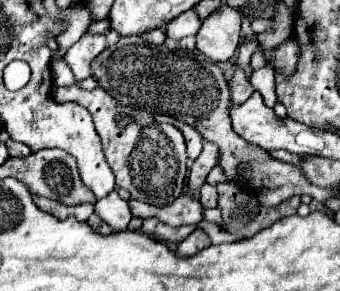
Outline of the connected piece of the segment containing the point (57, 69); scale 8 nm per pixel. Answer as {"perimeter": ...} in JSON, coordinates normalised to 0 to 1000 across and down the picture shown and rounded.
{"perimeter":[[[159,186],[153,199],[153,268],[159,268],[159,289],[165,296],[206,296],[218,289],[218,261],[212,261],[212,241],[194,227],[194,199],[171,186]]]}

